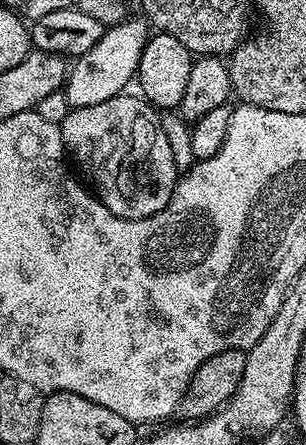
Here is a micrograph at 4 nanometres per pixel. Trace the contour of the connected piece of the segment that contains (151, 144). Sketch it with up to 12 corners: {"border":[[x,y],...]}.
{"border":[[140,95],[70,108],[68,155],[107,210],[167,206],[179,173]]}

